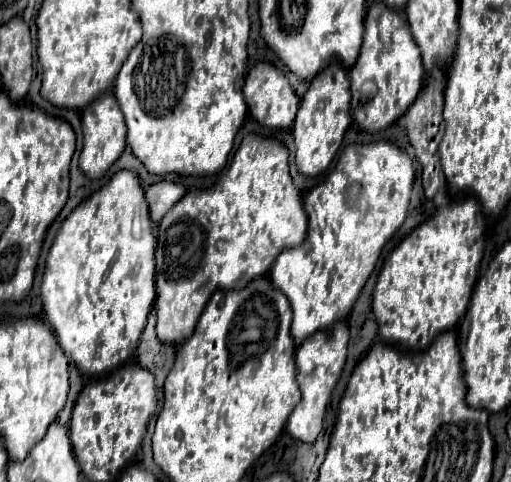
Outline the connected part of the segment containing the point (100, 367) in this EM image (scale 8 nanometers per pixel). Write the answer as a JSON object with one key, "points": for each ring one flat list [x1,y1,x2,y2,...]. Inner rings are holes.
{"points":[[131,171,115,173,109,183,79,203,61,223,49,249,41,285,43,315,55,331,65,355,83,373,109,373,135,353,141,329,155,301,155,243,145,189]]}

